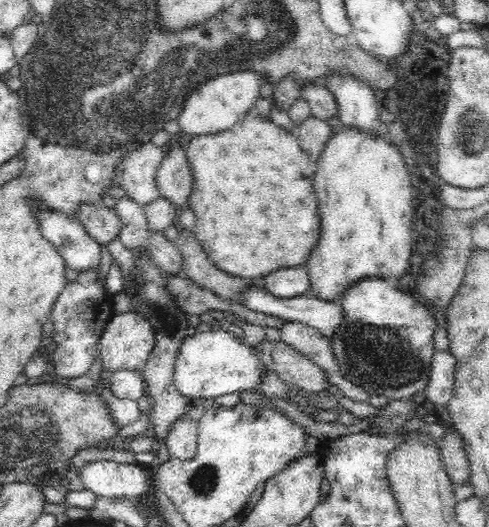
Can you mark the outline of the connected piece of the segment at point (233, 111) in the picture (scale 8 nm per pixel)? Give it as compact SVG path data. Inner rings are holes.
M229 72L223 76L211 77L207 82L201 82L199 88L195 88L183 104L183 110L179 114L178 124L181 132L203 136L219 134L229 130L237 123L241 116L248 111L253 111L258 98L260 97L261 79L255 72Z

